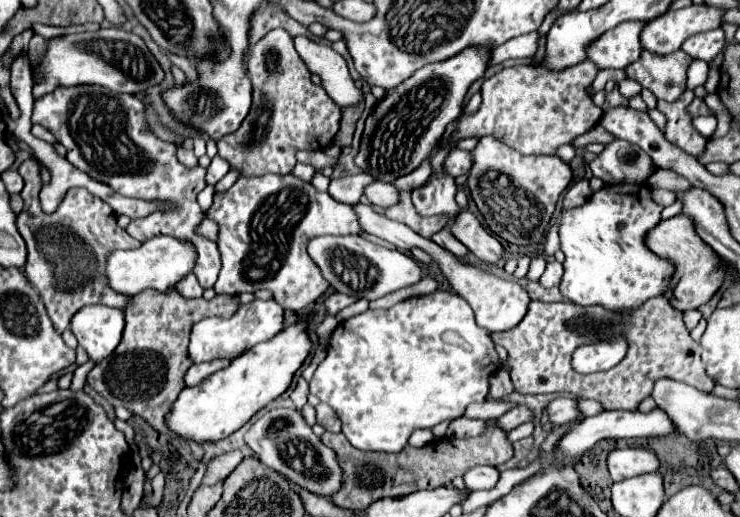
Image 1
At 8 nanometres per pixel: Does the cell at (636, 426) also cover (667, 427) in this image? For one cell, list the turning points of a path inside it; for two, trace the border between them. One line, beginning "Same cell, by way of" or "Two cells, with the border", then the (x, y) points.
Same cell, by way of (651, 423)

